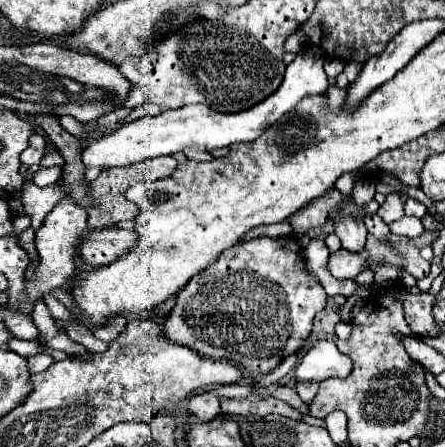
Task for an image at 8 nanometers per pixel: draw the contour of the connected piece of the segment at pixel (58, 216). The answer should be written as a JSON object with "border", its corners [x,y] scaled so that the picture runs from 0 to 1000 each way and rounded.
{"border":[[[139,445],[99,490],[94,508],[81,517],[81,557],[90,566],[90,597],[81,606],[81,629],[63,633],[58,647],[63,647],[63,678],[90,669],[94,655],[121,647],[121,642],[135,642],[144,633],[153,633],[166,611],[171,611],[171,575],[175,575],[175,557],[180,557],[180,544],[189,535],[189,517],[193,517],[193,490],[198,490],[198,477],[166,459],[162,450],[153,445]]]}

